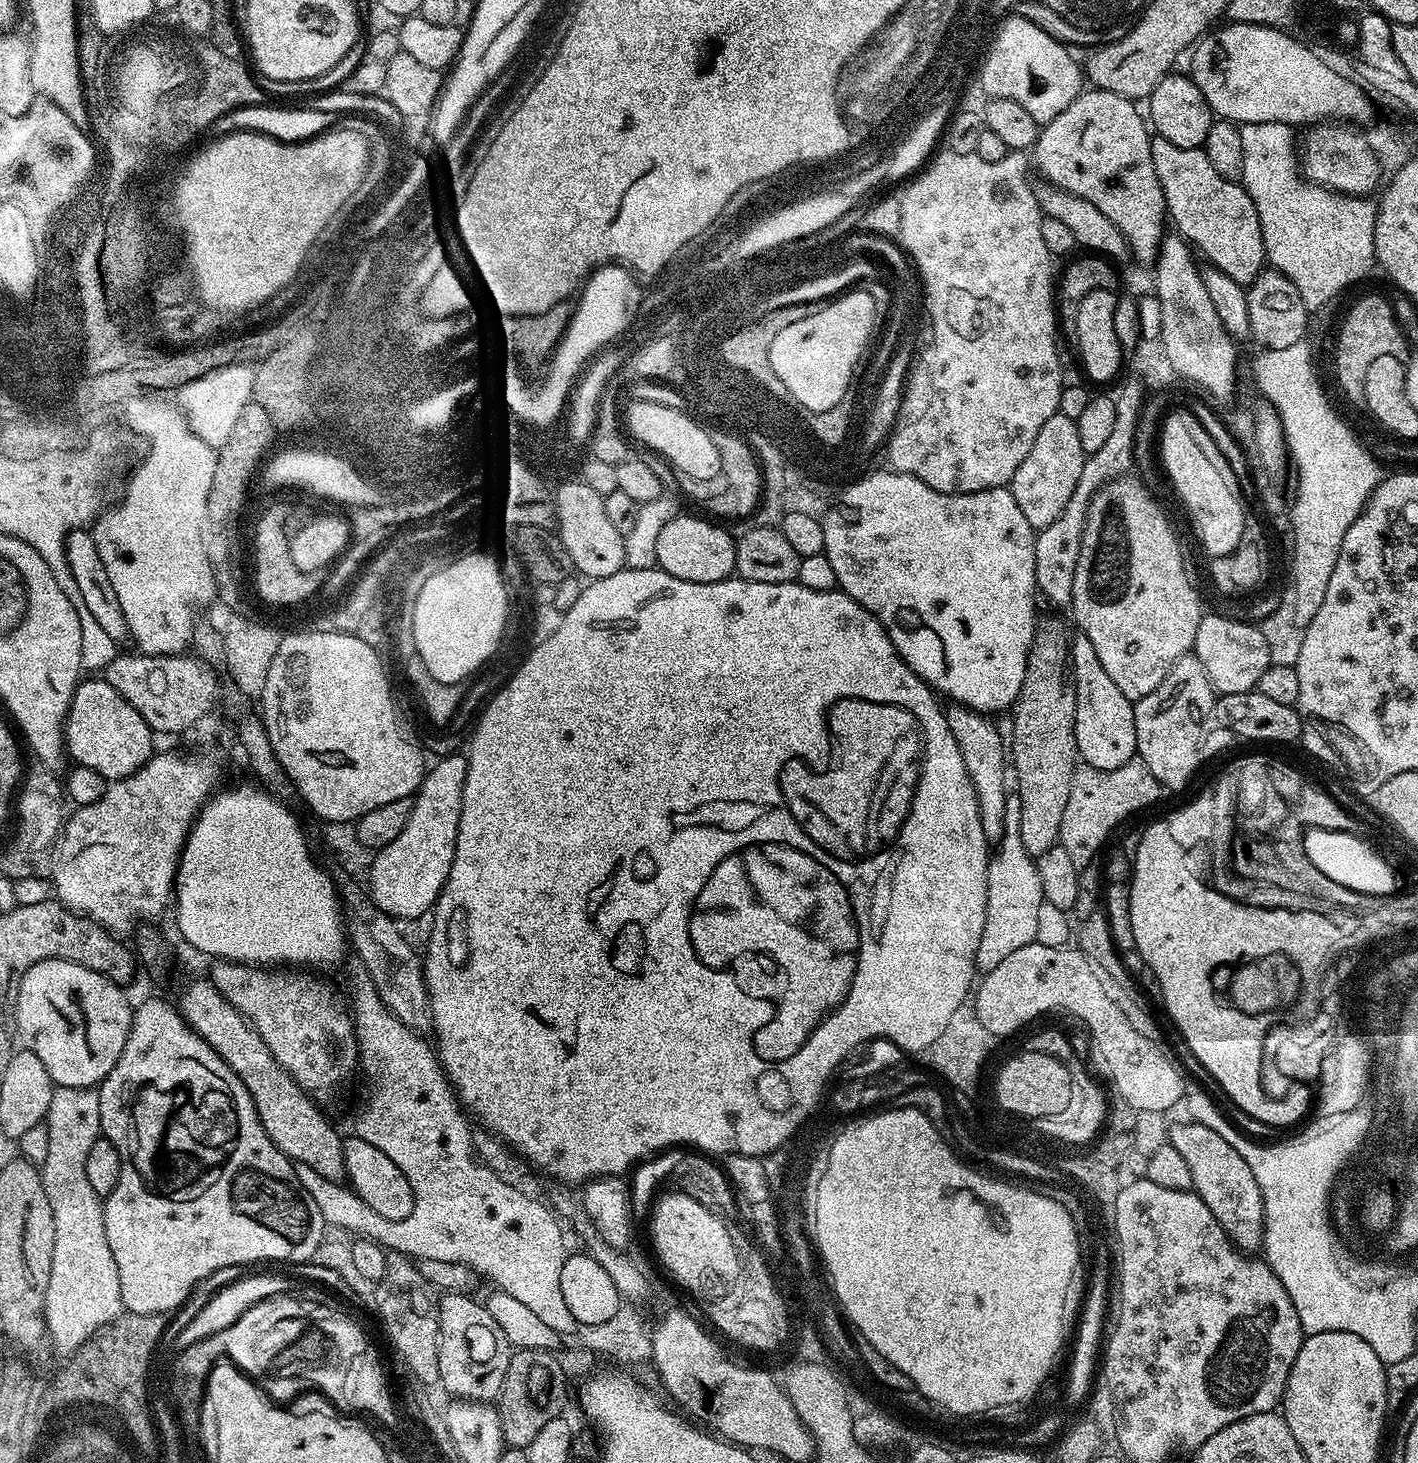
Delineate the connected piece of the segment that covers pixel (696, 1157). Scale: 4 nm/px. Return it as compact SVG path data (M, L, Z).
M677 1146L669 1148L657 1155L649 1156L647 1160L641 1160L630 1172L630 1195L632 1198L633 1217L647 1217L652 1211L654 1197L657 1195L660 1183L664 1181L664 1175L670 1175L677 1179L681 1187L688 1189L694 1196L699 1196L705 1203L713 1203L724 1210L731 1209L731 1197L734 1189L728 1183L728 1177L724 1175L724 1169L715 1159L701 1154L696 1150L685 1150Z

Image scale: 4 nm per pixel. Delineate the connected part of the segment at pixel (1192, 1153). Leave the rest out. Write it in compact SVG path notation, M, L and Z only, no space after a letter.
M1187 1122L1188 1124L1172 1124L1170 1143L1182 1158L1186 1158L1186 1166L1190 1166L1192 1186L1196 1195L1210 1206L1214 1218L1226 1230L1233 1244L1245 1254L1256 1254L1264 1246L1264 1203L1262 1190L1258 1182L1254 1182L1254 1170L1219 1134L1214 1134L1210 1126Z

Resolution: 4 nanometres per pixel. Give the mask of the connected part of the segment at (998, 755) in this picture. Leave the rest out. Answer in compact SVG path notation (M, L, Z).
M955 702L947 705L944 717L950 726L950 734L954 734L954 742L958 742L958 750L962 750L962 762L966 762L966 774L970 774L970 782L974 786L974 794L978 798L978 814L982 818L982 830L989 842L999 842L1002 838L1002 818L1006 814L1006 798L1010 788L1004 785L1004 764L1006 768L1006 740L1000 737L996 729L995 719L979 712L973 712L962 704Z

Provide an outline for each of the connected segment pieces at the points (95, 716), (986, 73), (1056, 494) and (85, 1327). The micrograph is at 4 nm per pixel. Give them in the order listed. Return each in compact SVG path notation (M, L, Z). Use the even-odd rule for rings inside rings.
M84 678L77 684L68 717L64 720L64 747L67 755L71 759L73 756L76 759L73 761L79 767L94 770L108 782L121 780L123 776L137 772L154 755L152 739L154 733L142 718L142 714L138 714L138 710L134 710L134 706L130 706L130 702L126 702L126 698L122 698L117 690L114 690L114 686L108 685L103 678Z
M1012 14L996 29L991 37L992 44L987 45L988 64L980 70L981 78L988 92L993 92L992 99L1010 98L1018 106L1028 111L1030 118L1038 126L1049 124L1070 102L1074 102L1086 84L1086 76L1076 65L1065 45L1054 42L1050 34L1038 30L1034 22ZM993 39L993 40L992 40ZM1084 84L1084 85L1083 85Z
M1056 412L1038 430L1038 438L1034 438L1034 446L1030 446L1030 454L1022 458L1022 466L1014 470L1014 478L1010 491L1014 494L1014 502L1022 510L1026 522L1037 530L1050 526L1062 510L1066 510L1066 502L1070 502L1070 494L1074 494L1074 486L1078 486L1078 478L1082 478L1082 466L1086 453L1082 450L1082 438L1078 438L1078 426L1075 420Z
M53 1087L46 1117L50 1154L46 1154L42 1175L50 1210L54 1210L56 1240L48 1320L52 1320L56 1340L68 1340L68 1344L88 1340L88 1332L92 1332L100 1320L107 1320L124 1306L118 1286L118 1266L114 1266L114 1254L110 1254L110 1242L106 1242L102 1197L94 1194L86 1179L86 1154L90 1154L90 1146L102 1136L99 1097L96 1088Z

